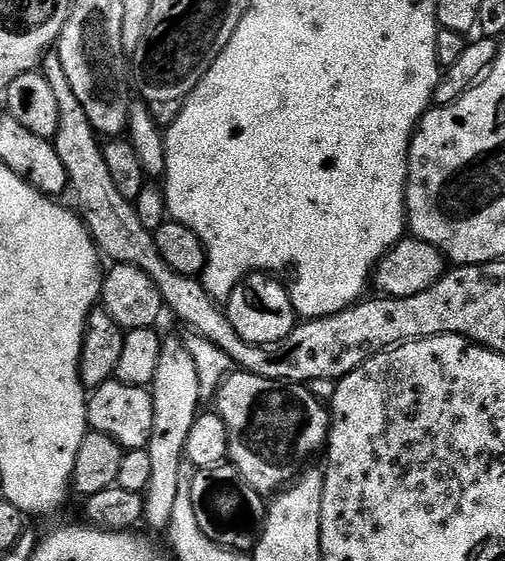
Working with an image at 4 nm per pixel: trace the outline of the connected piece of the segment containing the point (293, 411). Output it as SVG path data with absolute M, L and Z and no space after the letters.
M241 369L227 374L222 382L217 384L216 413L226 426L226 449L229 462L236 470L242 472L242 478L255 491L274 493L295 478L296 470L294 471L293 465L282 463L282 459L306 459L313 451L321 452L325 448L326 438L330 435L330 413L327 404L323 400L321 403L310 390L309 386L300 383L284 383L280 379L265 379Z

